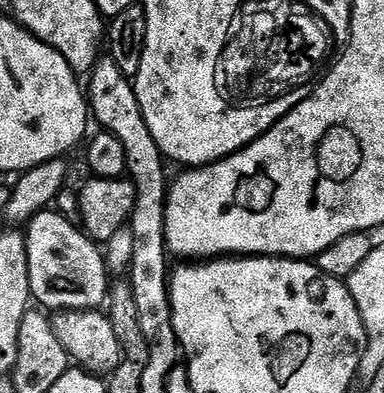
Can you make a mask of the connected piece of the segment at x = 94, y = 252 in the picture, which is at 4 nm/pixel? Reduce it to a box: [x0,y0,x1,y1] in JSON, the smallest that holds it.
[25,212,109,312]

